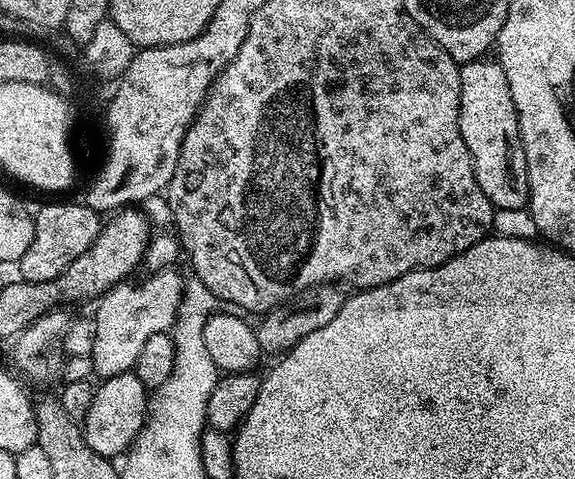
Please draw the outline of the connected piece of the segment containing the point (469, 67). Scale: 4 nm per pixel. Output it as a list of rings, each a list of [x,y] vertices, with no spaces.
[[[488,59],[460,64],[462,138],[466,142],[466,150],[470,150],[472,172],[478,186],[482,194],[486,194],[493,209],[522,208],[528,203],[528,179],[518,114],[510,94],[510,82],[506,82],[506,70],[495,59]]]

